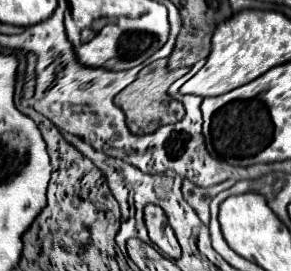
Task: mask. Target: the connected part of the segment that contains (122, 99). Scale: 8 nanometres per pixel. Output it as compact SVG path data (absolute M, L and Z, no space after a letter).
M158 61L154 65L148 65L140 71L138 79L134 83L130 83L126 89L122 89L118 95L116 95L116 105L124 111L126 115L126 123L128 123L128 129L130 133L134 135L146 135L146 133L154 133L158 127L166 125L166 123L176 123L184 117L184 107L174 101L170 95L168 95L168 87L180 79L182 75L186 75L188 69L178 69L178 71L168 71L166 69L166 63L164 61Z

